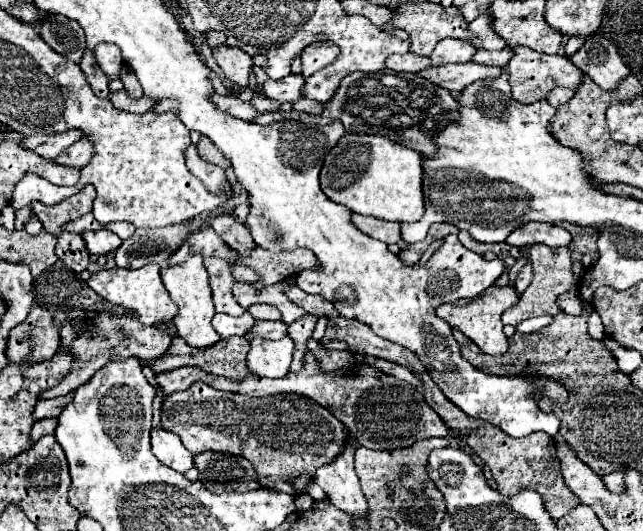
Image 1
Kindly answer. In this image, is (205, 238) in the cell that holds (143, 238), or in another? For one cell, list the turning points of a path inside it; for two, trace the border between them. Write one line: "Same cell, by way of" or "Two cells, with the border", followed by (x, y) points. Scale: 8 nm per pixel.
Two cells, with the border (167, 264), (169, 256), (172, 256), (182, 246), (185, 238), (188, 238), (190, 233), (203, 229), (206, 224)

